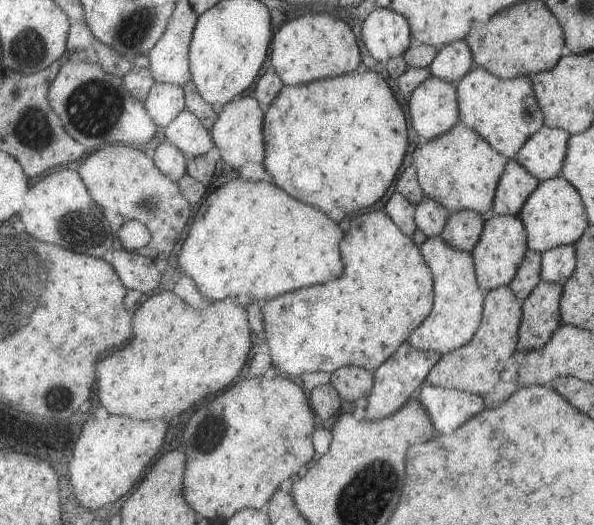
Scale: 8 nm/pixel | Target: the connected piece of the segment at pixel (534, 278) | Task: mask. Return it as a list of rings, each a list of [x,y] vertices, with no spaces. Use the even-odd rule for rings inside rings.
[[[529,249],[521,269],[518,270],[516,277],[509,285],[522,302],[540,285],[541,273],[542,252]]]

